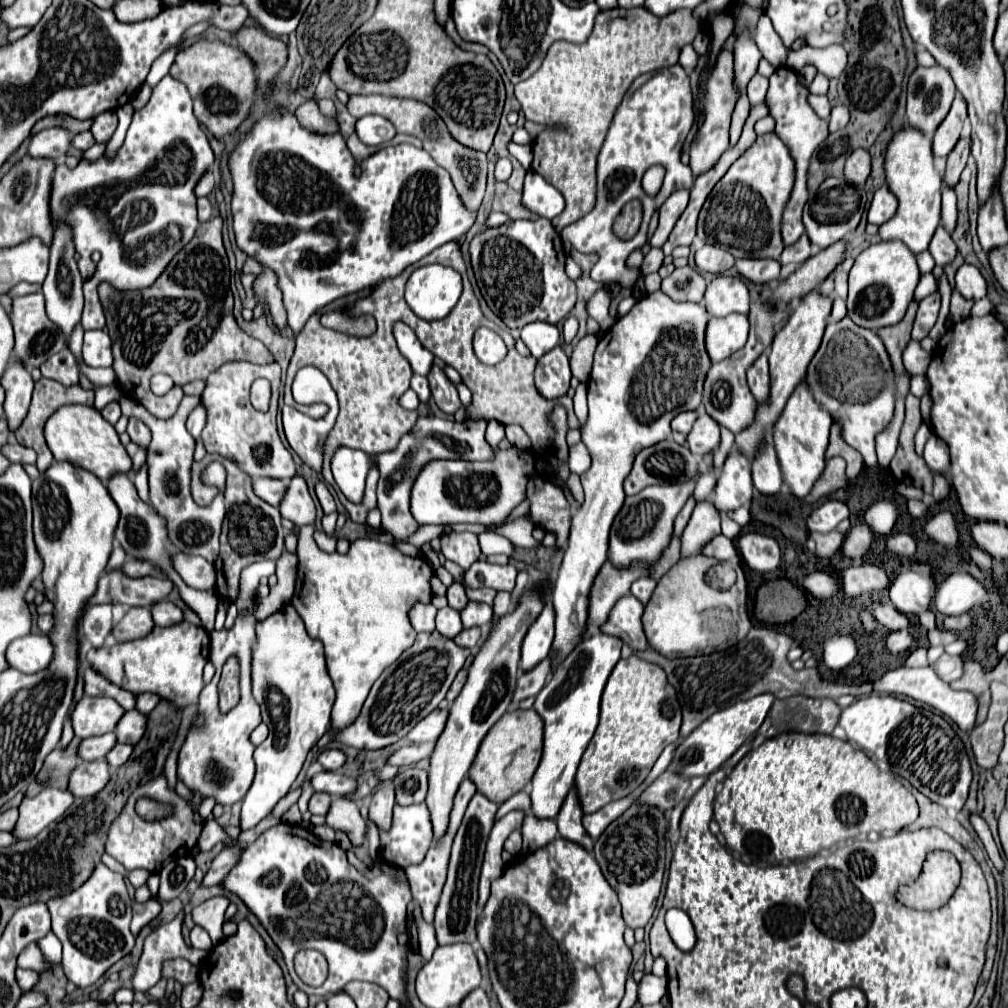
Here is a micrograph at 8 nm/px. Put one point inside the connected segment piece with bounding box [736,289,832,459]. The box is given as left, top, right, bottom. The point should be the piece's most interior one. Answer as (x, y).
(795, 344)

